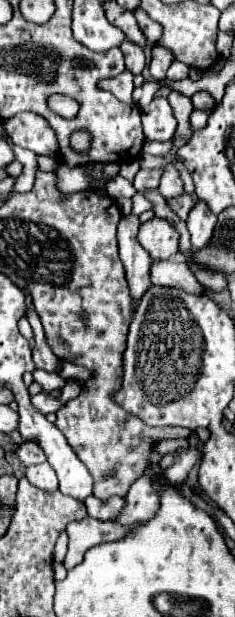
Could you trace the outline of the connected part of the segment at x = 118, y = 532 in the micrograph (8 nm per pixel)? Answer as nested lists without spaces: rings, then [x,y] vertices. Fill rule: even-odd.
[[[91,517],[69,523],[65,529],[69,535],[69,551],[63,561],[65,569],[73,569],[75,565],[79,565],[83,561],[83,555],[91,547],[107,543],[107,541],[119,541],[119,539],[127,537],[135,527],[137,527],[137,523],[135,525],[117,525],[117,523],[95,521]]]

